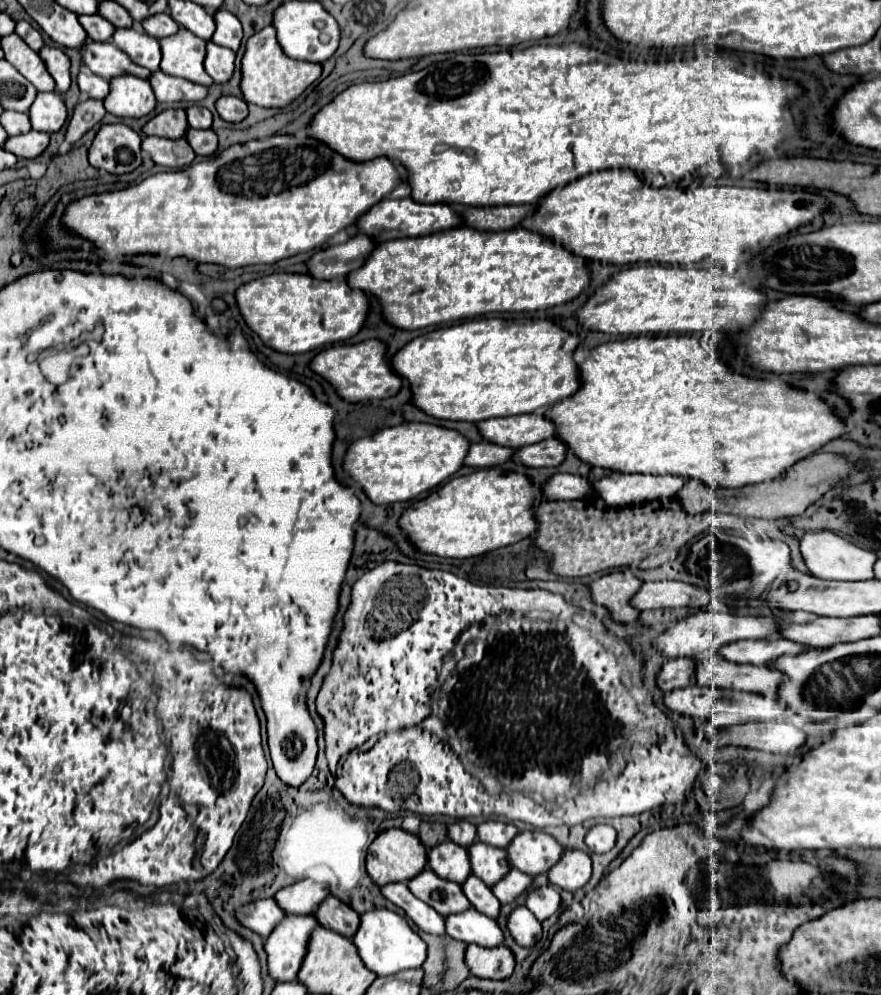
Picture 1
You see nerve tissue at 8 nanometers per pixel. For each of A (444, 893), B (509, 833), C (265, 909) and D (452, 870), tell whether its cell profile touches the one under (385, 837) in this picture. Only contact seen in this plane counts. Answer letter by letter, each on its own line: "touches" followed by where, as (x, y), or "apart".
A: touches (416, 875)
B: apart
C: apart
D: touches (426, 858)

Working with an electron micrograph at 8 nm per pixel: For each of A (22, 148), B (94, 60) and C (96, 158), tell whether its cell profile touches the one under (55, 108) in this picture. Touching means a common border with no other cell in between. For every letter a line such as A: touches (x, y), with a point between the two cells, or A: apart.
A: touches (41, 131)
B: apart
C: apart

